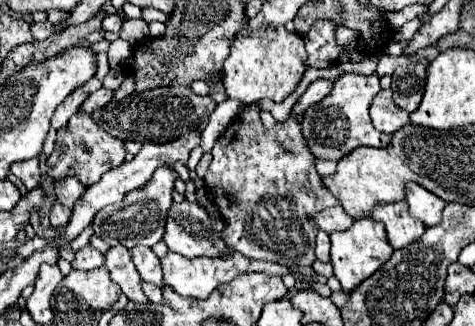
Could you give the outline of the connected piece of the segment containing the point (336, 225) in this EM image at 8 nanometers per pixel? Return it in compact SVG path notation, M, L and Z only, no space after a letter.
M335 206L335 208L331 208L331 210L323 210L323 214L317 214L315 220L317 220L319 228L325 230L327 234L347 230L347 226L351 226L351 222L355 222L355 218L351 218L351 216L343 210L343 206Z

